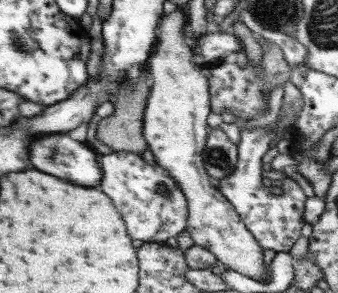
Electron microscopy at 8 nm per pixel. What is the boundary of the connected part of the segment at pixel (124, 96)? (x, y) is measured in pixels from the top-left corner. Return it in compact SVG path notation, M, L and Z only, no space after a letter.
M135 67L135 70L139 71L137 78L137 86L135 90L127 90L126 77L124 81L118 85L118 89L113 93L110 101L114 105L113 114L107 118L98 119L96 138L110 147L113 152L131 152L141 155L141 152L145 149L146 143L142 136L143 129L143 108L146 104L146 99L150 90L150 75L148 74L147 67Z

